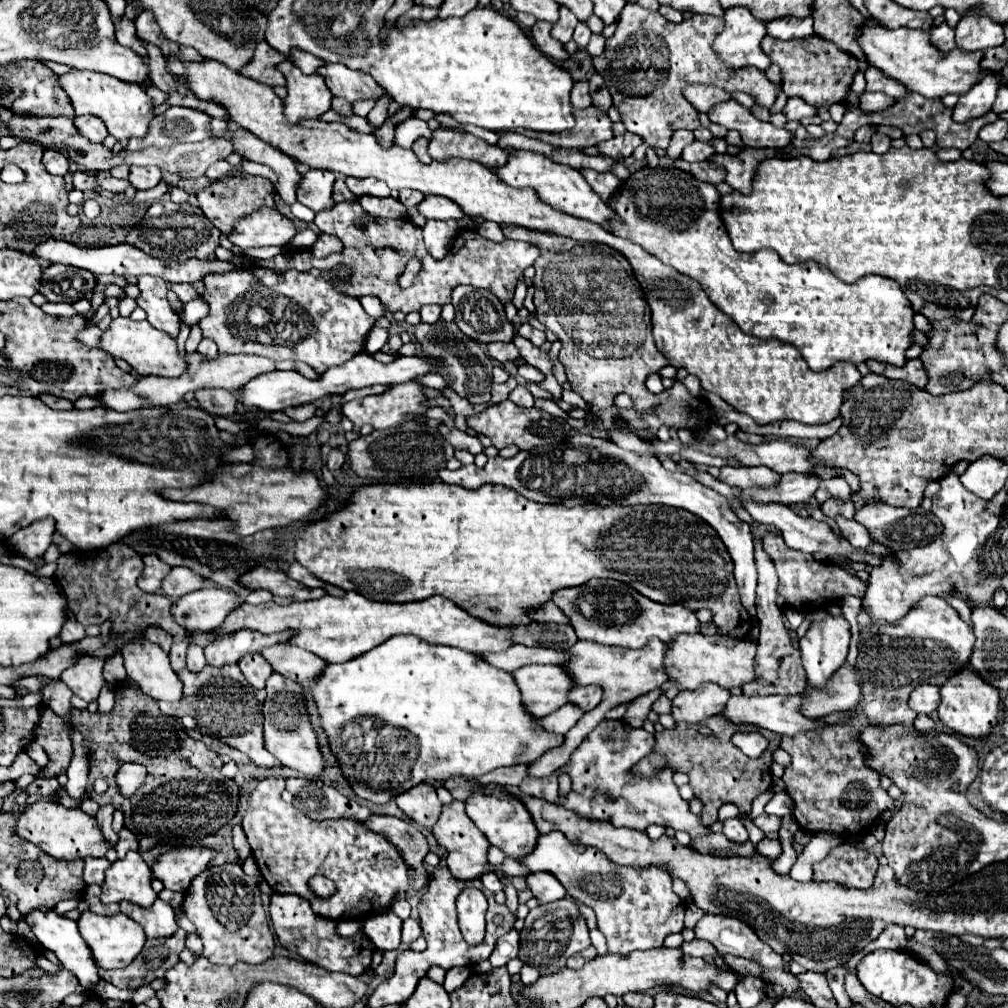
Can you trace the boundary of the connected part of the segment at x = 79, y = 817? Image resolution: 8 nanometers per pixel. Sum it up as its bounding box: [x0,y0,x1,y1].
[17,801,113,859]

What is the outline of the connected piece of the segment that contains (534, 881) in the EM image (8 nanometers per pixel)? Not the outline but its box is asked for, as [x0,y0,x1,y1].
[527,871,565,903]

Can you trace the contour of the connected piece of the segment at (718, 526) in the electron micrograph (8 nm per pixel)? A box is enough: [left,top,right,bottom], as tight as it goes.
[615,453,757,617]

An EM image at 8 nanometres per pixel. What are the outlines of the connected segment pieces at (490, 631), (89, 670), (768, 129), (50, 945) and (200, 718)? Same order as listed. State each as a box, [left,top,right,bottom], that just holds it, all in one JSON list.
[[191,591,575,663],[61,657,105,703],[709,99,793,149],[23,909,101,989],[159,665,281,769]]

